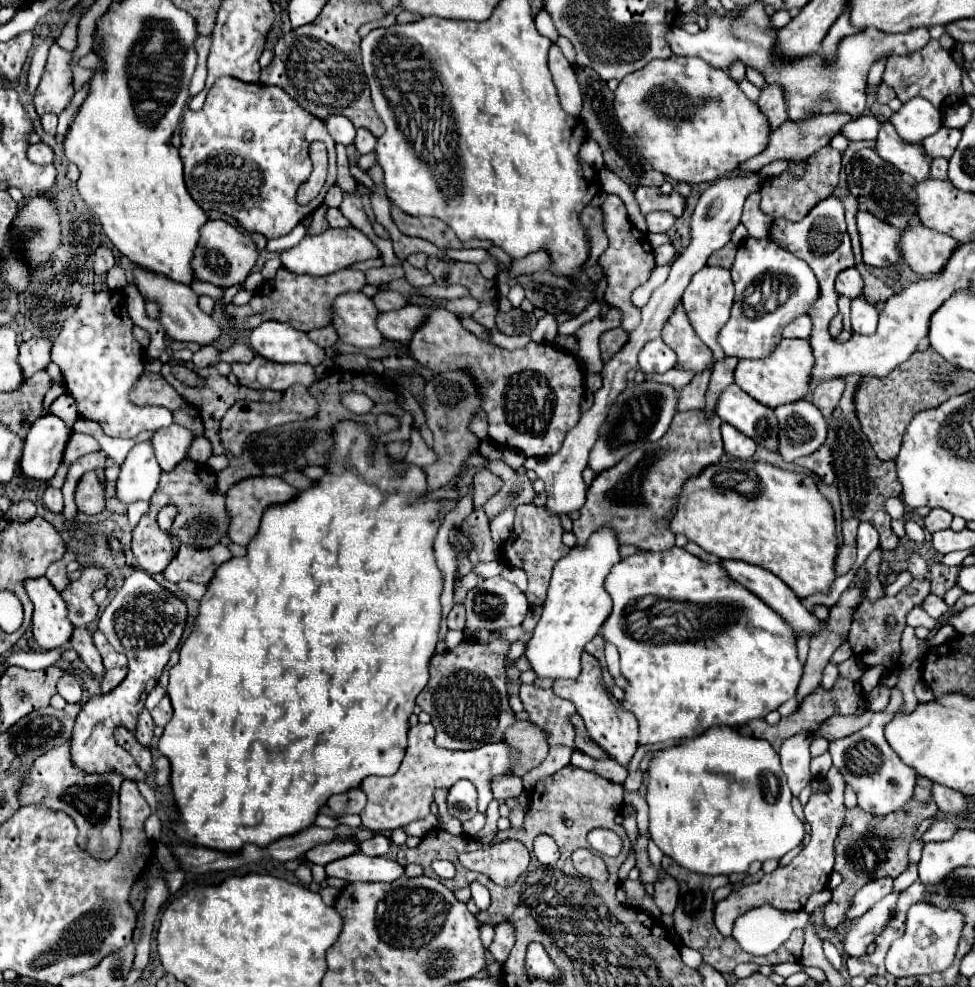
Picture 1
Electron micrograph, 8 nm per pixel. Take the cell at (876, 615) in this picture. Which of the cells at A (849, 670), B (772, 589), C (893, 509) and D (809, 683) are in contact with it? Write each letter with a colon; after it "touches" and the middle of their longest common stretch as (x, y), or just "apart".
A: touches (860, 660)
B: apart
C: apart
D: touches (852, 620)

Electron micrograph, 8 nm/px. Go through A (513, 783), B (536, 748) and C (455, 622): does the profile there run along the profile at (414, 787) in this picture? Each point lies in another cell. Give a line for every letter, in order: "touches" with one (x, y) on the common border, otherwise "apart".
A: touches (490, 782)
B: touches (512, 756)
C: apart

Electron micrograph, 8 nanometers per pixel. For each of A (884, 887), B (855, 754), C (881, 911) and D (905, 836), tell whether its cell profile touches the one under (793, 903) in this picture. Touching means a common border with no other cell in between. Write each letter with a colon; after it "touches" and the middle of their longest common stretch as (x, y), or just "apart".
A: apart
B: touches (840, 773)
C: apart
D: touches (836, 838)

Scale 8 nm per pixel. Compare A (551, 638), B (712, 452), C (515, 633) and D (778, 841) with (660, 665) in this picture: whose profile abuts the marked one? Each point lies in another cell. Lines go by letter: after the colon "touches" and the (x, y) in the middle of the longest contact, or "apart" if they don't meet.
A: touches (609, 594)
B: touches (658, 551)
C: apart
D: touches (707, 729)

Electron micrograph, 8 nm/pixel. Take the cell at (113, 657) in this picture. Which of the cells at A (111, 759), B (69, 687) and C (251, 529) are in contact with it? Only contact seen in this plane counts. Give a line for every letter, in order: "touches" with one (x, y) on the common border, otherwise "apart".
A: touches (113, 646)
B: apart
C: apart

